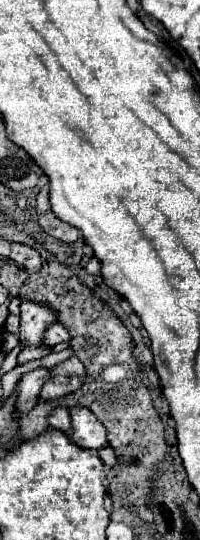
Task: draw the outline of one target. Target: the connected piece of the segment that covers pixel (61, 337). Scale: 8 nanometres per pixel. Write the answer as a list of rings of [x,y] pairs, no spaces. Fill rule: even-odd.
[[[53,324],[47,334],[45,334],[45,344],[43,346],[55,346],[59,342],[67,342],[69,340],[69,332],[65,330],[63,324]]]

